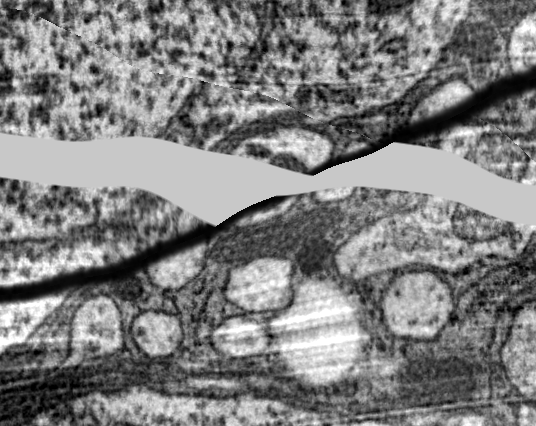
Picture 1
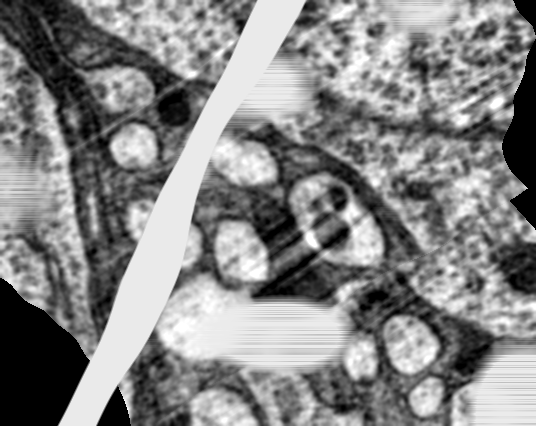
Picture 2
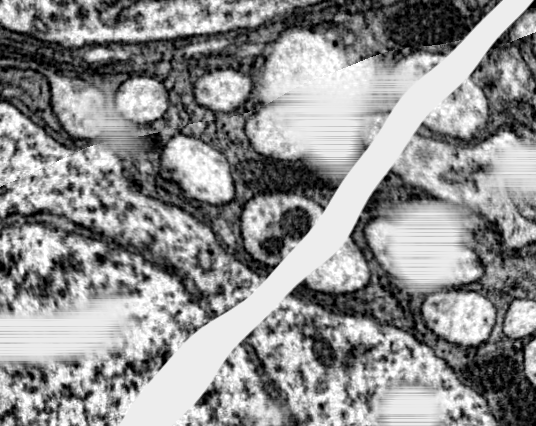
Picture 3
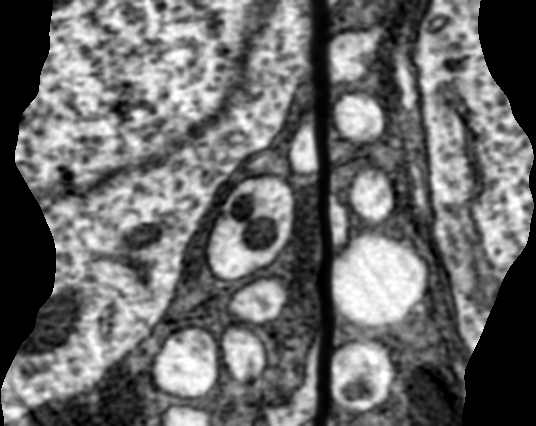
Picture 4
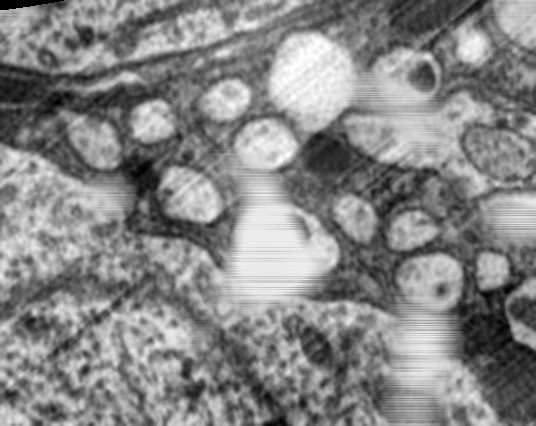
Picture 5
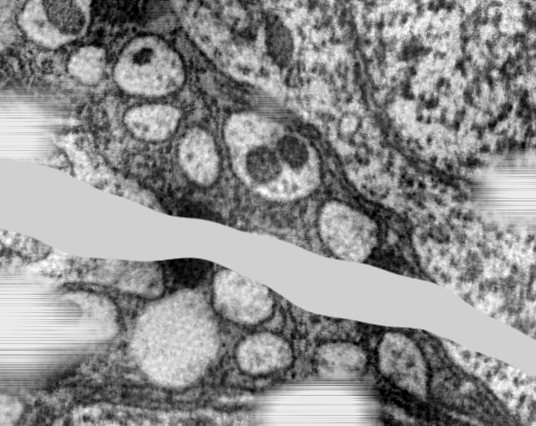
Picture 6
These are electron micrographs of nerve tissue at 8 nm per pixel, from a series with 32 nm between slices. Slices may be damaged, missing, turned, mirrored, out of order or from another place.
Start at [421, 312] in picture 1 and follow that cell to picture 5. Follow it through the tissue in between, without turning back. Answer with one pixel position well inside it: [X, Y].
[410, 77]

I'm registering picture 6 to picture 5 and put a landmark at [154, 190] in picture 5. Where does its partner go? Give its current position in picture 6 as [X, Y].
[375, 247]

